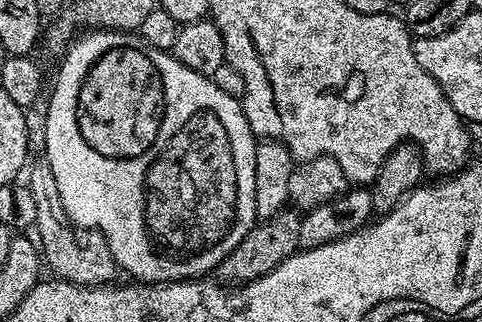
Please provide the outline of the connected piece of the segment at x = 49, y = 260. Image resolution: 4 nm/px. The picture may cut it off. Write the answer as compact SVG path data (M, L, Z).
M38 160L34 167L31 165L30 179L28 179L28 185L32 196L36 196L36 220L34 226L38 234L36 233L37 241L40 243L40 253L44 259L45 265L48 267L51 275L57 276L63 282L71 282L77 286L105 286L115 281L114 274L119 273L118 265L114 262L112 252L108 248L108 244L101 240L95 240L95 242L85 242L81 238L83 235L79 233L73 222L64 212L64 204L60 204L60 192L56 188L56 176L52 176L52 168L45 160Z

